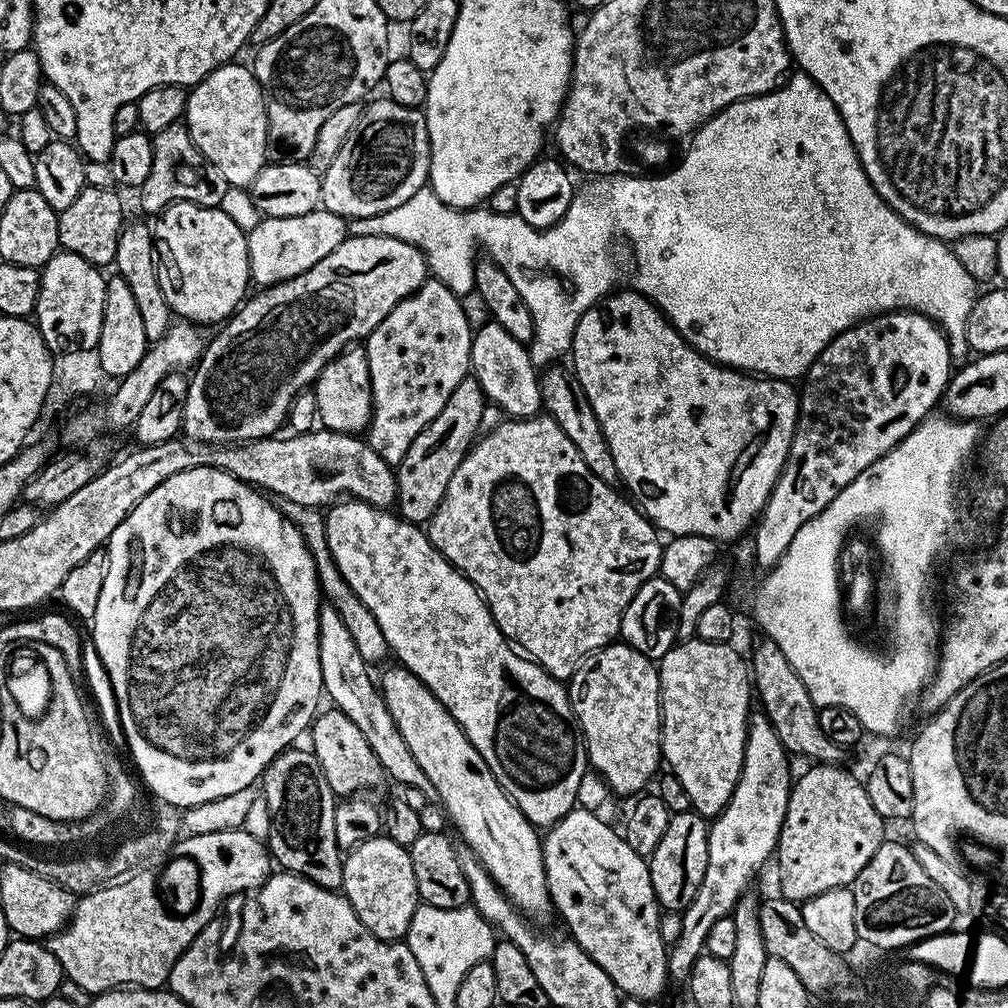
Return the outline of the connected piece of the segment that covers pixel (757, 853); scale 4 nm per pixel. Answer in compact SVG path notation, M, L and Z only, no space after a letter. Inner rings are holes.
M756 710L748 718L748 737L744 761L734 794L708 829L708 858L705 877L694 902L681 913L682 929L668 955L668 974L671 981L685 983L692 973L693 963L705 949L705 938L718 919L729 915L745 893L751 878L768 860L773 859L776 843L786 818L788 796L794 783L788 773L790 754L782 746L774 726L770 726L763 711Z

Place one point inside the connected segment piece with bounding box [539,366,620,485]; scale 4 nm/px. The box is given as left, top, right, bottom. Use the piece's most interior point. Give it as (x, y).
(563, 399)

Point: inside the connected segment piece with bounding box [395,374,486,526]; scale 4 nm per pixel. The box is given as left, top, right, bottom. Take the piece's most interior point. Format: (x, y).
(423, 473)

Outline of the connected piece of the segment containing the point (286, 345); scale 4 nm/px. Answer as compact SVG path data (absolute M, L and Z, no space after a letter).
M363 234L349 235L344 239L340 246L331 250L320 262L317 262L304 273L298 274L289 280L284 280L279 284L272 284L263 290L257 291L257 296L249 295L228 317L224 328L217 334L213 340L207 341L206 347L200 353L200 359L194 365L194 371L191 373L188 381L188 393L186 394L186 406L184 407L184 423L182 432L187 439L197 444L215 444L217 446L227 446L229 444L244 444L247 440L266 440L277 435L276 432L281 427L285 427L288 411L294 402L294 398L300 392L311 389L320 371L331 362L334 357L339 356L345 348L351 348L357 342L363 341L402 302L411 292L416 292L422 287L425 280L429 279L430 273L428 263L424 260L424 255L417 248L402 242L398 238L386 238L385 236L366 236Z

